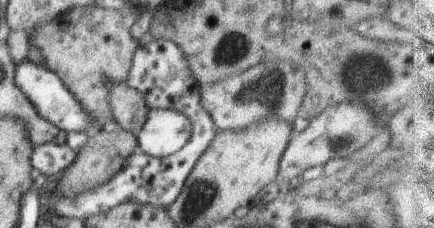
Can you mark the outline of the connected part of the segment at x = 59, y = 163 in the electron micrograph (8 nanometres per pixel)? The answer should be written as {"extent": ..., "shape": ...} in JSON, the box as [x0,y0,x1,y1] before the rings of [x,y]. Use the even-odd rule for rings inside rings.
{"extent":[30,141,77,177],"shape":[[[52,141],[48,144],[35,145],[30,160],[35,174],[42,173],[48,177],[60,174],[76,157],[77,154],[68,145],[60,146]]]}

